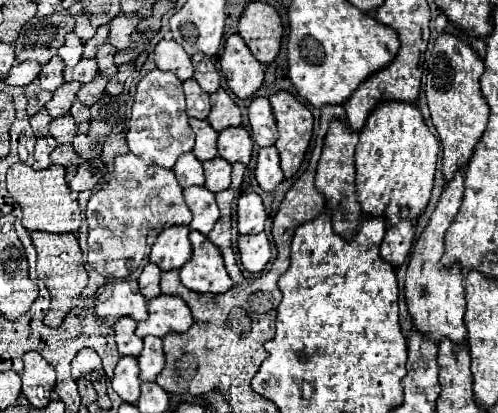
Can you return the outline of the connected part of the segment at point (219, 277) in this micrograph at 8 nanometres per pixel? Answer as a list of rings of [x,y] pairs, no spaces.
[[[190,232],[192,258],[180,268],[182,284],[194,292],[222,294],[232,288],[232,280],[224,268],[222,252],[204,234]]]

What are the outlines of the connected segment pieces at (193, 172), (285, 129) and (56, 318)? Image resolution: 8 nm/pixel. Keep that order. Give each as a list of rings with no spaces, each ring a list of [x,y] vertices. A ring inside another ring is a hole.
[[[186,152],[178,158],[176,166],[174,166],[174,174],[176,174],[176,180],[182,188],[188,188],[188,186],[202,186],[204,184],[204,174],[202,174],[202,162],[192,154],[192,152]]]
[[[280,90],[270,96],[270,106],[278,124],[276,148],[282,160],[282,172],[286,178],[300,168],[306,148],[312,138],[312,112],[298,102],[290,92]]]
[[[32,232],[32,244],[38,252],[38,266],[36,266],[36,274],[38,278],[46,284],[46,288],[50,290],[50,310],[44,316],[44,324],[46,326],[60,326],[60,322],[64,320],[64,316],[78,304],[80,300],[80,292],[86,288],[88,284],[88,272],[84,268],[82,262],[82,250],[78,246],[76,234],[66,232],[66,234],[50,234],[50,232]]]

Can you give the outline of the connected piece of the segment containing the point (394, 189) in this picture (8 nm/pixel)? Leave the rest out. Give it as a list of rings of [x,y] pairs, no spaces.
[[[398,100],[380,102],[370,112],[364,128],[360,130],[360,142],[356,146],[356,196],[362,206],[362,212],[368,216],[386,216],[390,224],[396,224],[400,218],[416,220],[430,200],[438,150],[440,144],[436,136],[430,132],[416,104]]]

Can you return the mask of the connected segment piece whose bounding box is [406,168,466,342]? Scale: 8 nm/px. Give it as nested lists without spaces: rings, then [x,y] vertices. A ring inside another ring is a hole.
[[[462,168],[454,172],[454,178],[448,180],[442,188],[440,200],[414,242],[414,248],[410,252],[408,268],[406,268],[406,302],[408,310],[414,318],[414,326],[418,330],[424,330],[432,336],[434,342],[440,342],[440,338],[450,338],[452,342],[464,342],[466,340],[466,326],[464,326],[464,310],[466,310],[466,298],[464,298],[464,274],[460,264],[452,264],[450,268],[444,268],[440,264],[440,258],[444,254],[444,234],[450,228],[460,204],[462,204],[462,192],[464,192],[464,172]]]

